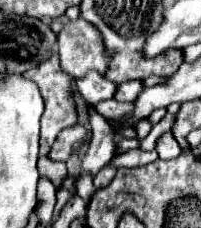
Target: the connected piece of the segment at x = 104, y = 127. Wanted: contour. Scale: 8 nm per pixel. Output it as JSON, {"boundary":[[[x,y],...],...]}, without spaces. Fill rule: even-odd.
{"boundary":[[[89,111],[89,115],[91,115],[93,135],[91,135],[91,141],[89,141],[89,151],[81,159],[81,167],[79,167],[79,173],[75,175],[75,183],[85,173],[95,177],[97,171],[103,169],[113,159],[115,139],[109,139],[109,121],[101,115],[93,115],[93,111]]]}

